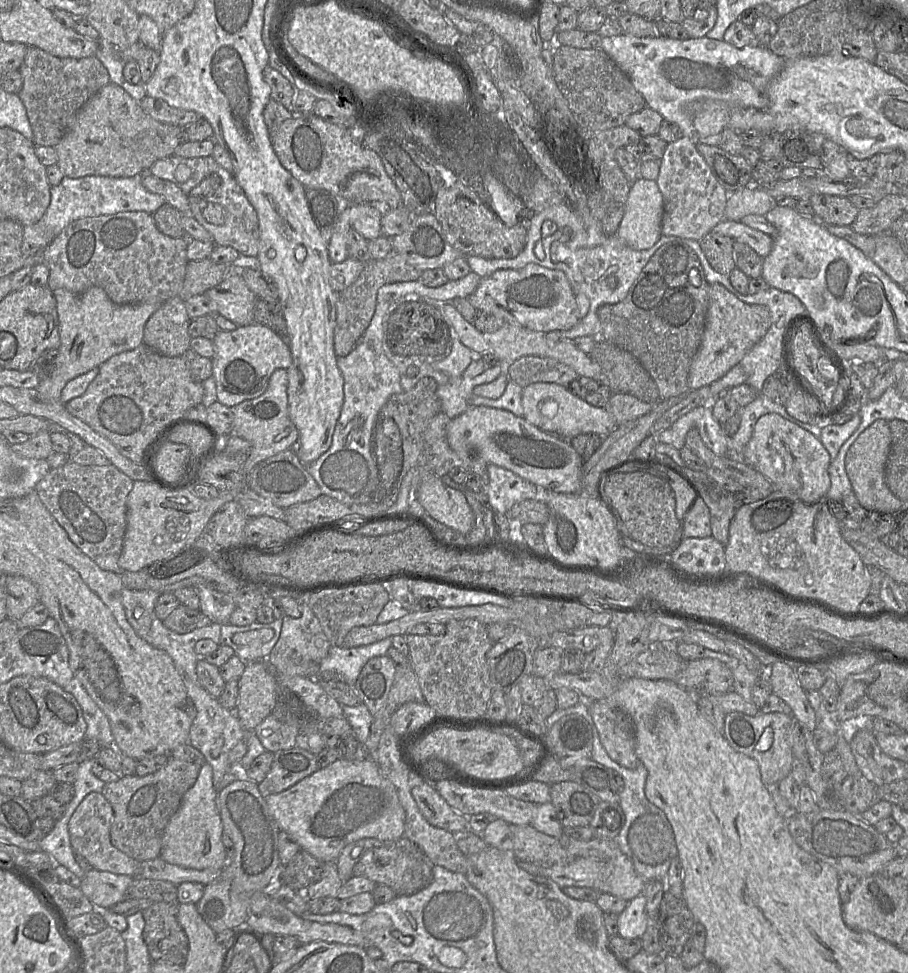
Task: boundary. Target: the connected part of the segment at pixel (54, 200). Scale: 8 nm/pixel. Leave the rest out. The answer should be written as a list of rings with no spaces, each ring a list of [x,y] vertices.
[[[89,175],[82,178],[64,176],[60,184],[51,186],[51,200],[42,217],[42,223],[52,231],[54,239],[68,224],[80,218],[130,211],[153,214],[164,204],[166,200],[163,196],[149,192],[143,187],[141,175],[132,177]]]

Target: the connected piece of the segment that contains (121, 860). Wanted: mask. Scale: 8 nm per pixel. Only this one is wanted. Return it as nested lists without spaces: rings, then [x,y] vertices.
[[[92,792],[88,794],[69,820],[70,844],[74,852],[85,858],[92,869],[136,877],[138,876],[138,864],[141,861],[136,861],[113,846],[110,839],[112,820],[112,806],[102,793]]]

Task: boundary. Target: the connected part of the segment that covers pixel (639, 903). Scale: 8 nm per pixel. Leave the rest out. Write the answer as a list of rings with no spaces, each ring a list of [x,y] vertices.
[[[640,894],[630,900],[618,917],[618,935],[626,939],[641,938],[650,921],[646,914],[646,898]]]

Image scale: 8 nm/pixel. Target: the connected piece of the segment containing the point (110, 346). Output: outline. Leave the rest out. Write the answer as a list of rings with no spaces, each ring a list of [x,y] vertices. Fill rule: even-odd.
[[[92,286],[80,294],[75,294],[65,289],[56,289],[53,293],[57,302],[60,347],[56,370],[51,377],[40,381],[36,388],[44,402],[61,401],[61,392],[67,382],[95,367],[99,367],[116,354],[133,350],[140,346],[143,343],[146,322],[161,305],[150,303],[116,304],[108,297],[103,288],[97,286]]]

